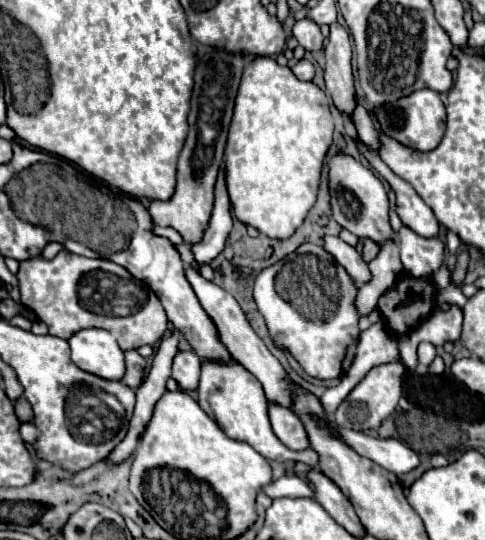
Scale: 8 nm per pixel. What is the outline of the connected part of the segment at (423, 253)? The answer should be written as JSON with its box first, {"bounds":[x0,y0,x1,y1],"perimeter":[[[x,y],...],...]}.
{"bounds":[400,227,444,277],"perimeter":[[[402,227],[400,237],[400,259],[404,271],[410,277],[434,277],[444,263],[444,243],[438,237],[420,237],[412,229]]]}

